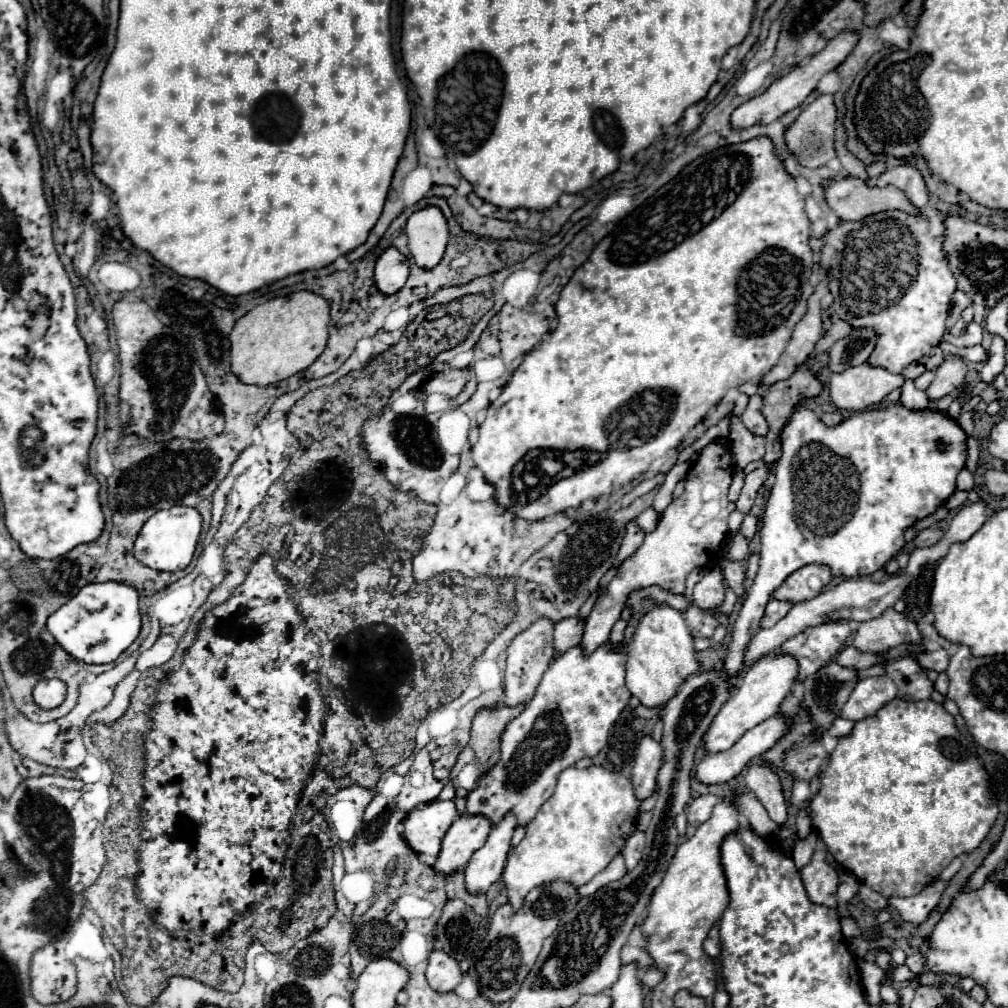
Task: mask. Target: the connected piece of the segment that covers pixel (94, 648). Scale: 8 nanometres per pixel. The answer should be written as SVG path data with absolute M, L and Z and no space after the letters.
M114 580L88 584L64 608L56 610L48 618L46 628L58 640L58 644L76 660L88 664L114 662L140 634L142 616L138 602L138 590L130 584Z

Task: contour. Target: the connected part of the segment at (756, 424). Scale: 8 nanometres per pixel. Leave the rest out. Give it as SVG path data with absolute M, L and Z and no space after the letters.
M752 396L752 398L750 398L750 404L746 406L746 410L744 410L744 414L742 414L742 420L744 420L744 426L746 426L752 434L756 434L756 436L766 436L766 434L768 434L768 424L766 424L762 412L760 412L760 404L762 404L762 402L758 400L758 396Z

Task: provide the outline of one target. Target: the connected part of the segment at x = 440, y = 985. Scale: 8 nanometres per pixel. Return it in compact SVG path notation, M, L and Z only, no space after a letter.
M434 950L428 958L426 978L436 992L446 994L446 992L454 992L454 988L464 980L464 970L460 968L458 960L450 958L442 950Z

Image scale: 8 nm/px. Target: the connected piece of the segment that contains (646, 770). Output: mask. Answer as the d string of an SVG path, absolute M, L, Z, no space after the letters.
M652 736L642 738L636 750L636 760L632 768L632 786L638 800L646 800L648 796L652 796L656 788L656 774L660 768L660 758L662 758L660 744Z

